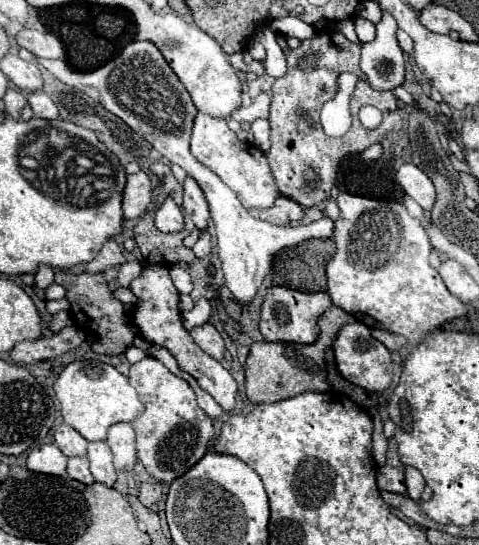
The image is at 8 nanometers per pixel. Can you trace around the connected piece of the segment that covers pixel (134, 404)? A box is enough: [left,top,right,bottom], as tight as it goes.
[53,361,145,441]

